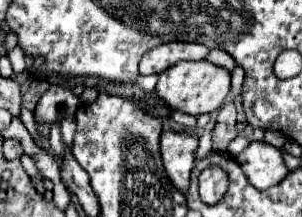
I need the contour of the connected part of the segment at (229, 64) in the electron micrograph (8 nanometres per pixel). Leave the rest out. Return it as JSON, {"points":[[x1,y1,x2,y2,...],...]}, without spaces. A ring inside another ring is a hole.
{"points":[[211,49,209,55,207,55,207,61,215,63,215,65,221,65,221,67,225,67,229,71,233,71,233,67,235,67,235,59,223,49]]}

